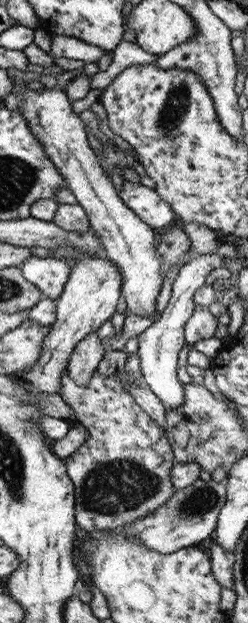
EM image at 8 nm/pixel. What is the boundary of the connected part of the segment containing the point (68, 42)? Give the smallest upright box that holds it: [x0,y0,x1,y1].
[51,35,113,66]

